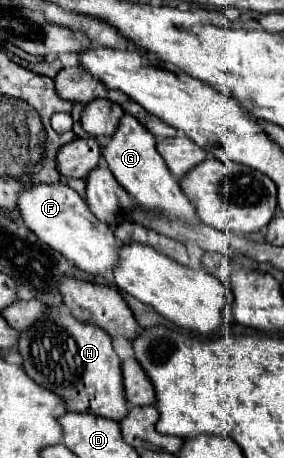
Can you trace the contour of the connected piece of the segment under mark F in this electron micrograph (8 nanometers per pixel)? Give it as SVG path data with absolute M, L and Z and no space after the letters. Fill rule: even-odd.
M64 181L24 189L18 197L18 209L26 227L42 237L46 245L58 249L78 269L90 273L92 277L106 277L116 269L120 243L114 231L106 223L98 221L88 209L86 201Z

